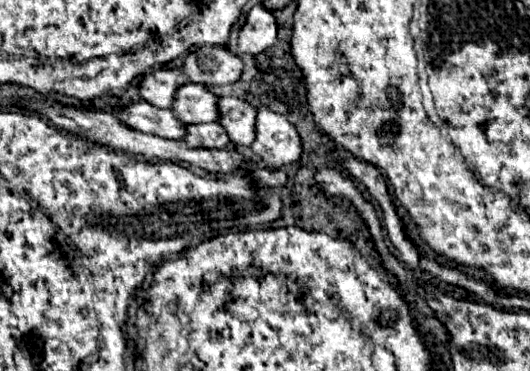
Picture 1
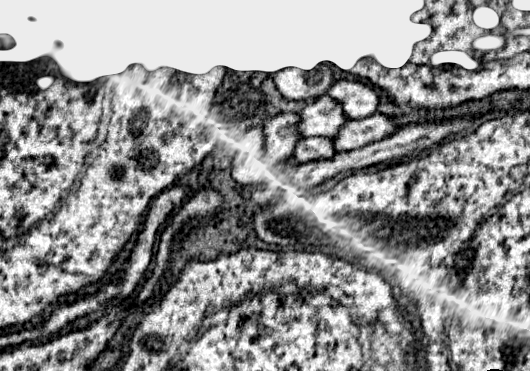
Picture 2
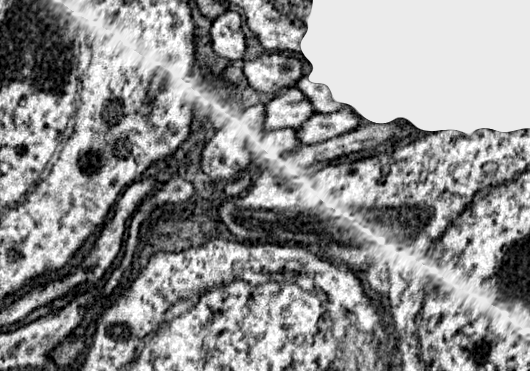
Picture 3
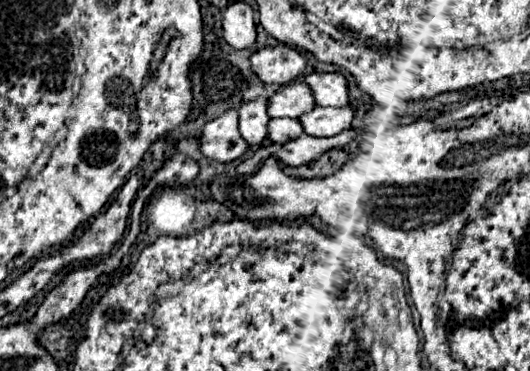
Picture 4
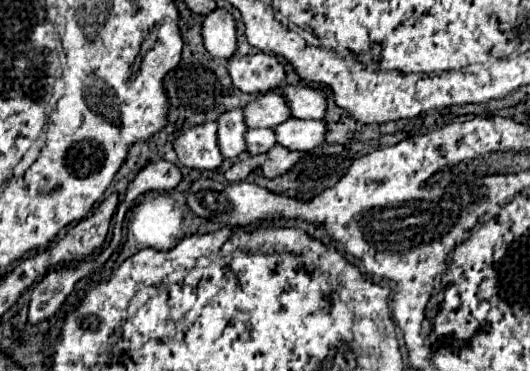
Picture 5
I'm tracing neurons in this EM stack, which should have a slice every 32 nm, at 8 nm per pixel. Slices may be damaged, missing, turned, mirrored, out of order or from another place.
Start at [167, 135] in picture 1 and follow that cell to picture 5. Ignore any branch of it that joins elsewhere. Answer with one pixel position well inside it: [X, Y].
[295, 135]

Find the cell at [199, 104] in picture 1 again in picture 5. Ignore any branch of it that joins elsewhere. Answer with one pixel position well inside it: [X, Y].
[272, 110]

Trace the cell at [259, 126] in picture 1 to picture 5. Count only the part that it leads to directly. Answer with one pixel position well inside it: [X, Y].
[199, 151]

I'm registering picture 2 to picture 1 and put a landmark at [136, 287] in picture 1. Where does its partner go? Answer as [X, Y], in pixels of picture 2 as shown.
[407, 299]

